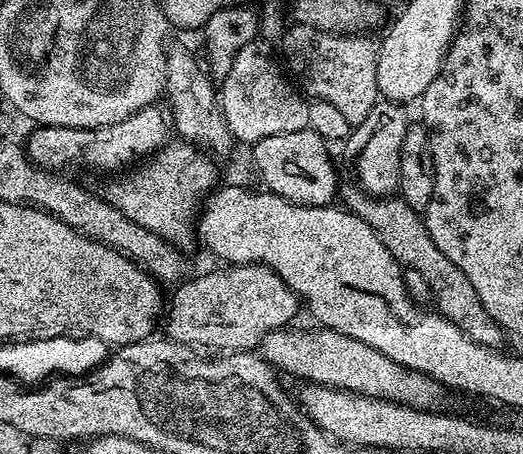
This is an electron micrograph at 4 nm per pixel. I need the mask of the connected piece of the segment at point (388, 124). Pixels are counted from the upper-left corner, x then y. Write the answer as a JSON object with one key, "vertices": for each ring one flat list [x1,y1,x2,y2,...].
{"vertices":[[385,99,379,100,377,105,372,107,372,111,368,111,368,115,364,118,364,123,353,126,349,136,344,141,344,147,352,156,358,157,354,161,354,173,356,184,359,189,363,189,365,193,373,193,376,197,388,197,398,193,398,184,400,183,400,147,404,147,404,135,408,128,408,120,406,121,406,113,401,104]]}

